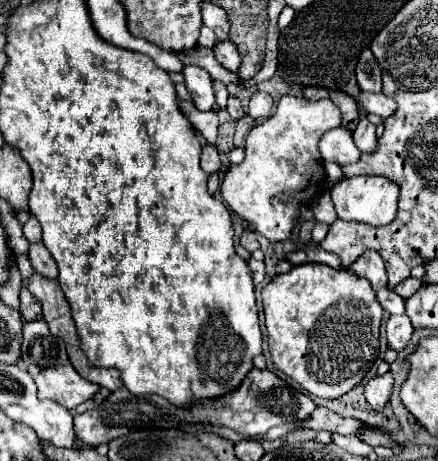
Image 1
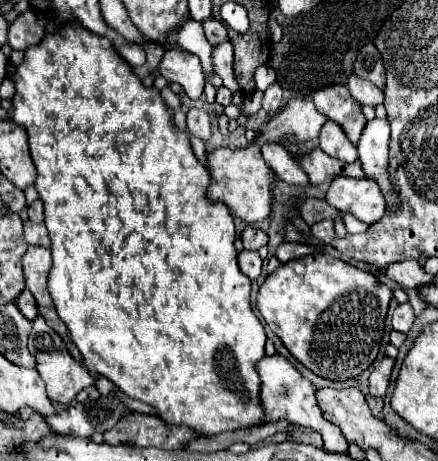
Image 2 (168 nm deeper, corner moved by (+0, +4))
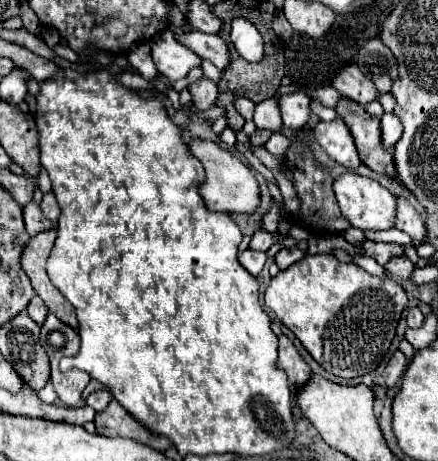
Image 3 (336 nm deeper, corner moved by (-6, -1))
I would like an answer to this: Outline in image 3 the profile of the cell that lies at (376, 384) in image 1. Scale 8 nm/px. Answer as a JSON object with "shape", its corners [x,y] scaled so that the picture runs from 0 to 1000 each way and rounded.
{"shape":[[[904,761],[890,779],[890,787],[881,792],[881,805],[877,805],[877,822],[881,822],[886,839],[900,839],[909,831],[909,822],[922,809],[922,796],[927,796],[927,774],[918,761]]]}

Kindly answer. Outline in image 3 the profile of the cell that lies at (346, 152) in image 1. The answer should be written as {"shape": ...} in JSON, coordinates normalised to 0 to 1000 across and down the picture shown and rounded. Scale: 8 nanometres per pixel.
{"shape":[[[767,254],[753,267],[731,262],[712,280],[712,289],[717,289],[721,306],[731,310],[731,319],[767,354],[776,354],[776,358],[785,358],[790,367],[804,367],[804,371],[826,354],[822,341],[817,341],[813,315],[808,315],[808,297],[776,254]]]}

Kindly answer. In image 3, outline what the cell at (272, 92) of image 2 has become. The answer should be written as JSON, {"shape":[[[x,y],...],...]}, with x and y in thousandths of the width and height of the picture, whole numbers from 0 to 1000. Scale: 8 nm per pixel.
{"shape":[[[658,202],[639,215],[639,245],[648,275],[689,280],[708,258],[708,210],[699,202]]]}

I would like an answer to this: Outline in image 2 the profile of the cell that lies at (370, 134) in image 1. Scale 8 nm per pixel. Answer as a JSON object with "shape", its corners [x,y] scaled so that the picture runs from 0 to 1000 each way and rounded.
{"shape":[[[845,260],[822,295],[817,308],[817,343],[826,351],[831,373],[863,395],[872,408],[881,438],[890,451],[904,447],[904,430],[890,403],[890,390],[881,382],[881,360],[886,360],[886,308],[890,308],[890,273],[886,260]]]}

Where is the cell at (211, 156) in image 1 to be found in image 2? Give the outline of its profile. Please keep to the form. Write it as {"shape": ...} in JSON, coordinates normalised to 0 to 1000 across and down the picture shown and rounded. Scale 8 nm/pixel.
{"shape":[[[438,234],[429,243],[429,256],[425,256],[425,269],[429,269],[429,286],[447,299],[457,299],[461,308],[475,308],[479,295],[484,295],[484,269],[479,269],[479,252],[470,239],[452,239],[452,234]]]}

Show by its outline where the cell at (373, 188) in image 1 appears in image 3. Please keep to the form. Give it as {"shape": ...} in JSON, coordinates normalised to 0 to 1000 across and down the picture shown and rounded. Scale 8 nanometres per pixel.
{"shape":[[[785,375],[763,393],[763,423],[781,458],[781,471],[795,475],[804,492],[817,492],[826,501],[872,501],[900,492],[904,427],[881,406],[872,406],[858,388],[826,384],[813,375]]]}

